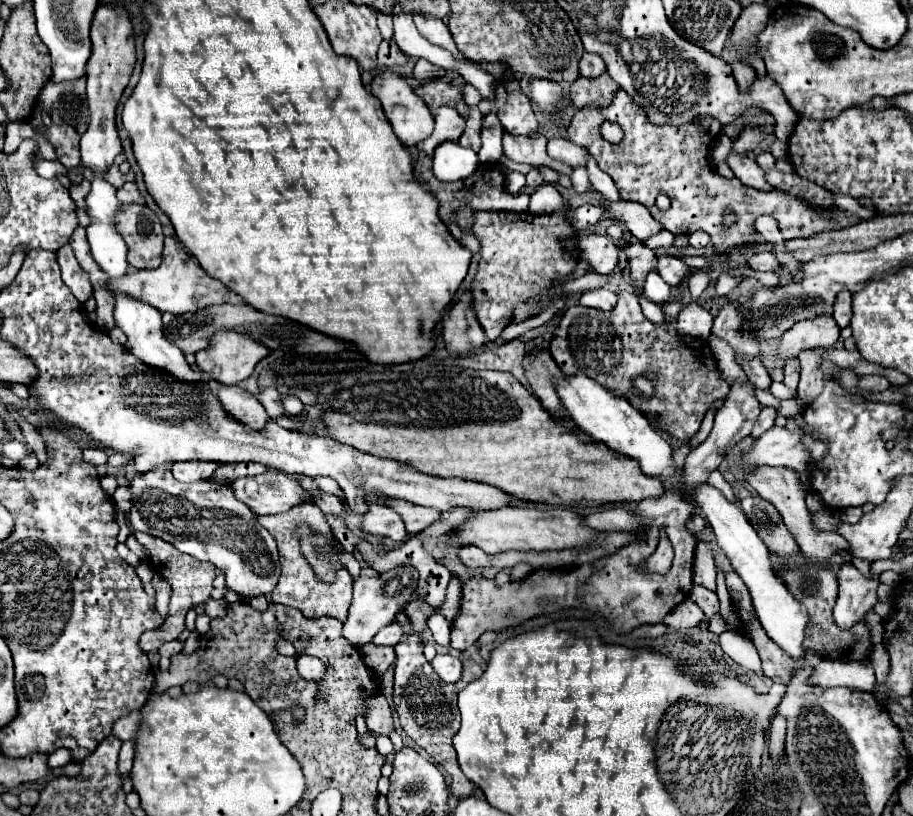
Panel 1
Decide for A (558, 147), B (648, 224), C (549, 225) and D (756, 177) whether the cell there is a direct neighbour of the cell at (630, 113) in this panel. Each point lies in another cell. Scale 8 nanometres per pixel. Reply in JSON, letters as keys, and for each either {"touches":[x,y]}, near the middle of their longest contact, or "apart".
{"A":{"touches":[580,145]},"B":{"touches":[647,209]},"C":"apart","D":{"touches":[751,187]}}

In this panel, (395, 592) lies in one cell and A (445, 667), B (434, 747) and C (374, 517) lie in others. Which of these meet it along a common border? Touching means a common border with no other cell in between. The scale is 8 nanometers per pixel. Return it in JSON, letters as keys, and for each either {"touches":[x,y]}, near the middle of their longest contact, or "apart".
{"A":"apart","B":{"touches":[409,602]},"C":"apart"}

